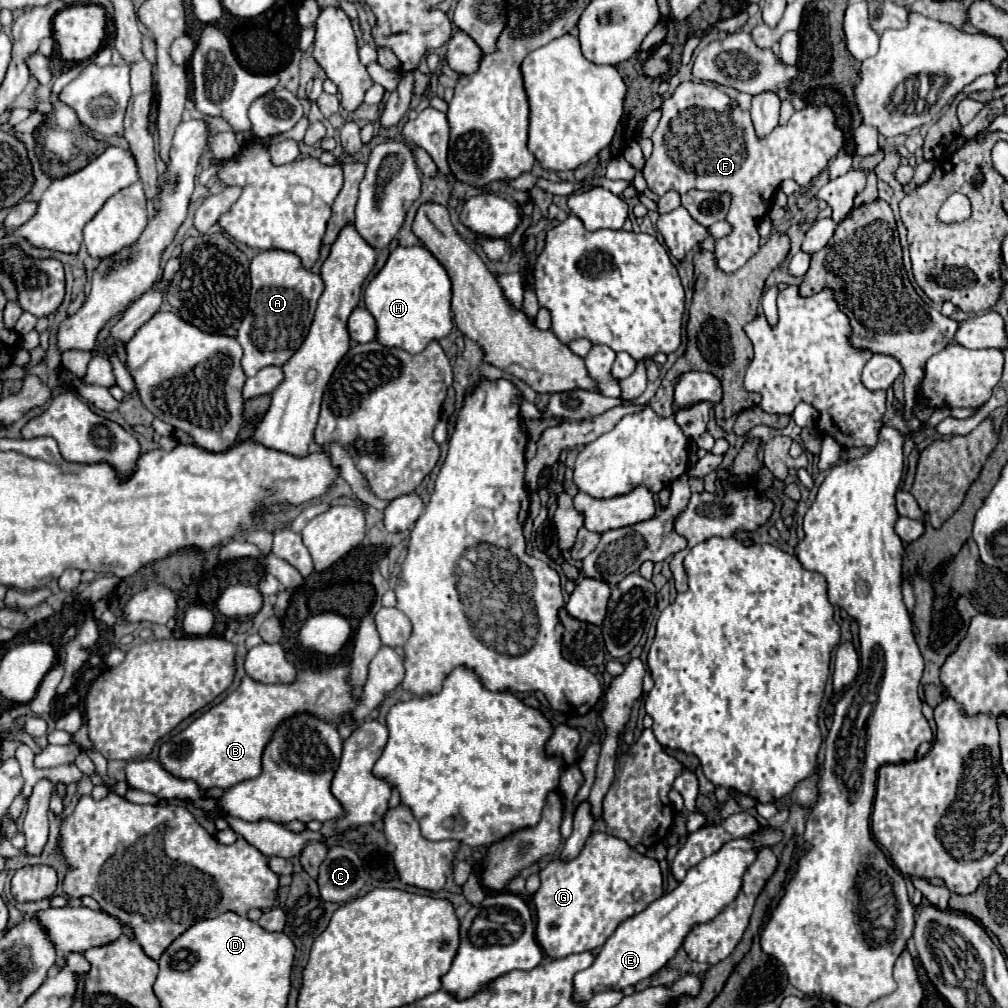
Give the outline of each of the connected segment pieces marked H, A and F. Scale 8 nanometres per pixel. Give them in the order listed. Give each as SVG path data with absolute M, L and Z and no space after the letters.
M424 245L396 247L384 269L364 291L366 309L376 317L376 341L386 347L400 347L408 353L420 353L432 339L444 339L452 331L450 299L450 277Z
M260 251L250 265L250 303L248 315L238 329L238 343L244 349L242 369L246 377L256 375L262 367L284 365L292 353L302 345L308 335L308 325L312 323L312 313L316 311L316 301L324 291L320 275L304 269L294 253L284 251Z
M700 81L680 83L674 95L664 101L662 111L662 119L652 133L654 149L642 171L644 179L656 195L664 195L670 189L678 193L690 189L732 193L726 219L734 229L728 237L716 241L714 251L718 267L726 273L740 269L758 251L758 221L770 211L780 183L794 179L800 187L808 187L844 145L844 135L826 105L796 111L788 125L778 125L764 141L758 141L750 113L742 111L720 89Z

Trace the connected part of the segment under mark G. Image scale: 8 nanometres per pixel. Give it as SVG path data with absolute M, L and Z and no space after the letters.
M594 831L588 837L584 849L576 859L550 861L548 867L540 871L540 879L542 879L542 885L534 895L536 919L538 919L536 939L544 949L544 953L552 959L602 947L622 921L642 913L652 901L656 901L662 895L662 873L660 873L658 861L646 855L640 855L626 841L620 841L618 837L612 837L600 831Z

